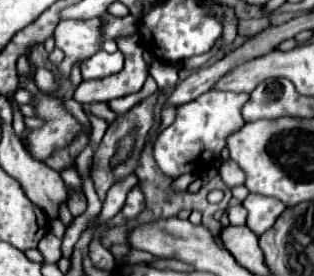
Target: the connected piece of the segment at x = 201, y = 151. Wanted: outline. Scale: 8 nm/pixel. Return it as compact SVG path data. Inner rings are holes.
M209 90L201 94L197 100L187 102L177 108L175 122L163 130L153 146L153 158L159 170L169 176L177 178L185 172L201 172L207 170L219 152L225 146L225 136L237 132L245 120L241 116L241 106L247 102L247 94L233 94L233 92L215 92Z

